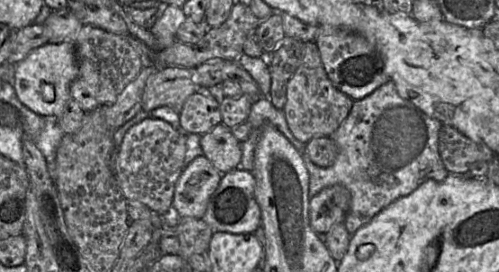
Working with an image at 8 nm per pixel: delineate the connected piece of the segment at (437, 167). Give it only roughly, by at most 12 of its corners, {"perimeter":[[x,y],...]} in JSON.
{"perimeter":[[393,81],[353,102],[329,137],[332,166],[304,157],[309,197],[351,194],[352,236],[449,174],[442,122]]}

